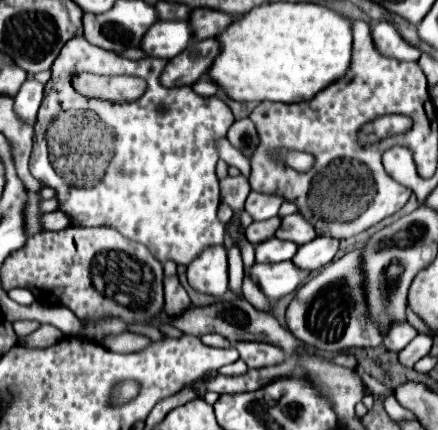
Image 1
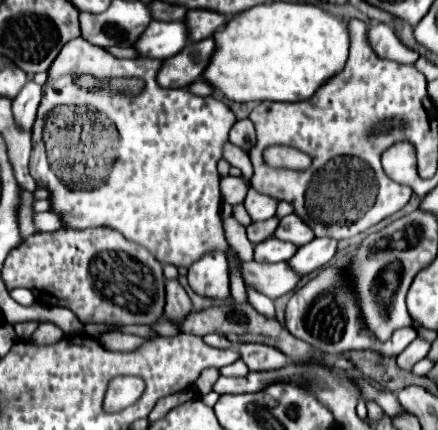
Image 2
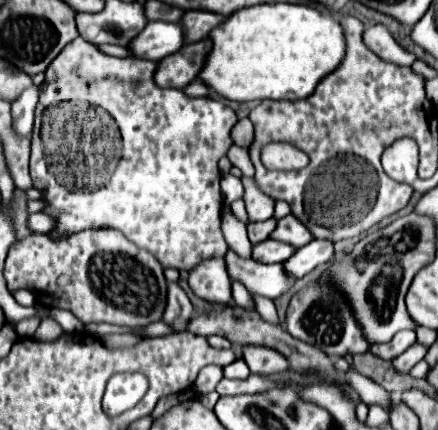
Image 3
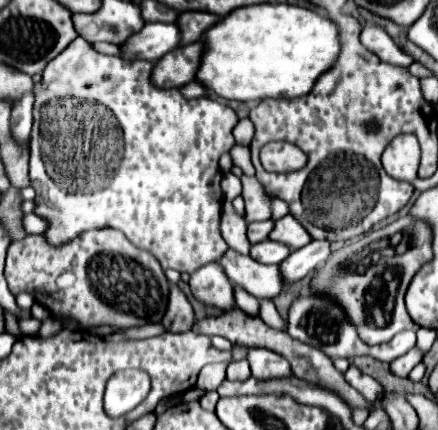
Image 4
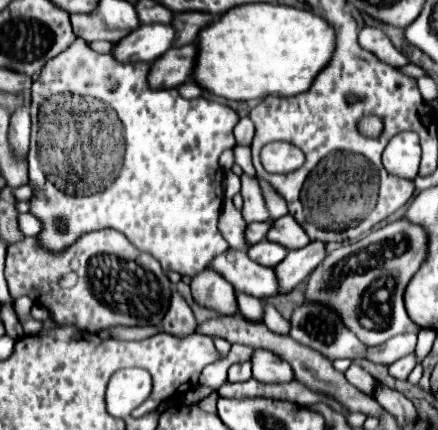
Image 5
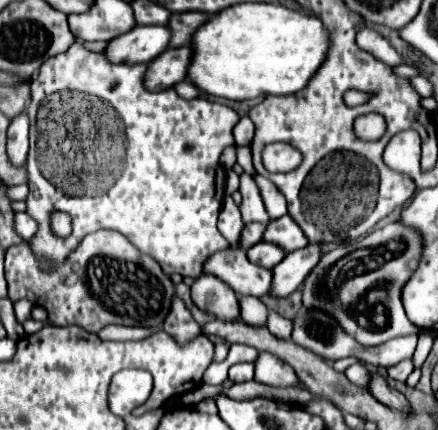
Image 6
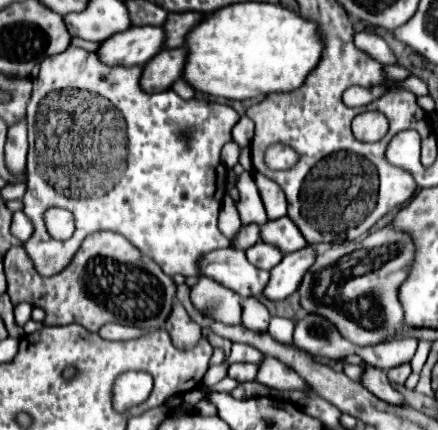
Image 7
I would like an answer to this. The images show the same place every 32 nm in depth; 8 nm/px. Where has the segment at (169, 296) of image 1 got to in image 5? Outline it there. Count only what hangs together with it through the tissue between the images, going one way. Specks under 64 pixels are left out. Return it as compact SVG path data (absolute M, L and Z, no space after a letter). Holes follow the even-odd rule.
M172 290L172 298L170 298L170 306L168 312L162 320L162 330L168 334L176 334L176 336L186 336L188 332L196 330L196 318L188 306L188 302L184 300L184 296L178 290Z

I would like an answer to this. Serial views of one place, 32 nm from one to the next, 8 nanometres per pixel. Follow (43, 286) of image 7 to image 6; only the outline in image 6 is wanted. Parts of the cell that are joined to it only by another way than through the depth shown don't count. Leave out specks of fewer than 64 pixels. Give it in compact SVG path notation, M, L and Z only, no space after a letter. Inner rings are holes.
M98 230L84 236L82 242L76 246L76 250L72 250L62 264L54 264L48 270L44 270L40 260L34 256L30 240L14 244L6 250L6 280L8 280L8 296L12 302L28 298L32 300L32 304L48 310L50 324L54 326L76 324L88 332L100 332L108 324L148 326L158 330L160 324L164 322L164 316L168 314L174 296L174 284L162 272L160 264L152 256L142 254L138 248L134 248L126 240L126 236L122 236L116 230Z

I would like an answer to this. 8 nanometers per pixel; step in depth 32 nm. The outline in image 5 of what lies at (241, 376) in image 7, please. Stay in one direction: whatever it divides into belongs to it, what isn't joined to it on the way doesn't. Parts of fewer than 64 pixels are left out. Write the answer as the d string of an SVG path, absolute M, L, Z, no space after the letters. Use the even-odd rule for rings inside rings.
M238 362L238 364L232 364L228 368L228 380L242 382L242 380L248 380L248 378L252 378L252 366L248 362Z

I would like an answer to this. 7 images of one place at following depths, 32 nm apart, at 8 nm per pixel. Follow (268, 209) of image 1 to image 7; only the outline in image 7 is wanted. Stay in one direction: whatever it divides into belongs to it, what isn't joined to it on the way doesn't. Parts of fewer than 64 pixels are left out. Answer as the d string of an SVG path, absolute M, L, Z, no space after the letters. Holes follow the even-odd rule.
M242 172L238 176L238 192L240 192L240 202L236 206L240 212L242 224L252 224L252 222L254 224L266 224L268 216L266 216L262 198L258 194L256 182L254 182L250 172Z

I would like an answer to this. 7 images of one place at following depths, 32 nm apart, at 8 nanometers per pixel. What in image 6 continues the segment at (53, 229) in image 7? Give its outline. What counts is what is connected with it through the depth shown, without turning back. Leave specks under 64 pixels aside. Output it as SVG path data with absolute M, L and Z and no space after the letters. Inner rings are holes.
M56 212L56 216L52 218L52 230L56 230L58 236L68 236L68 232L70 232L68 216L64 216L62 212Z

